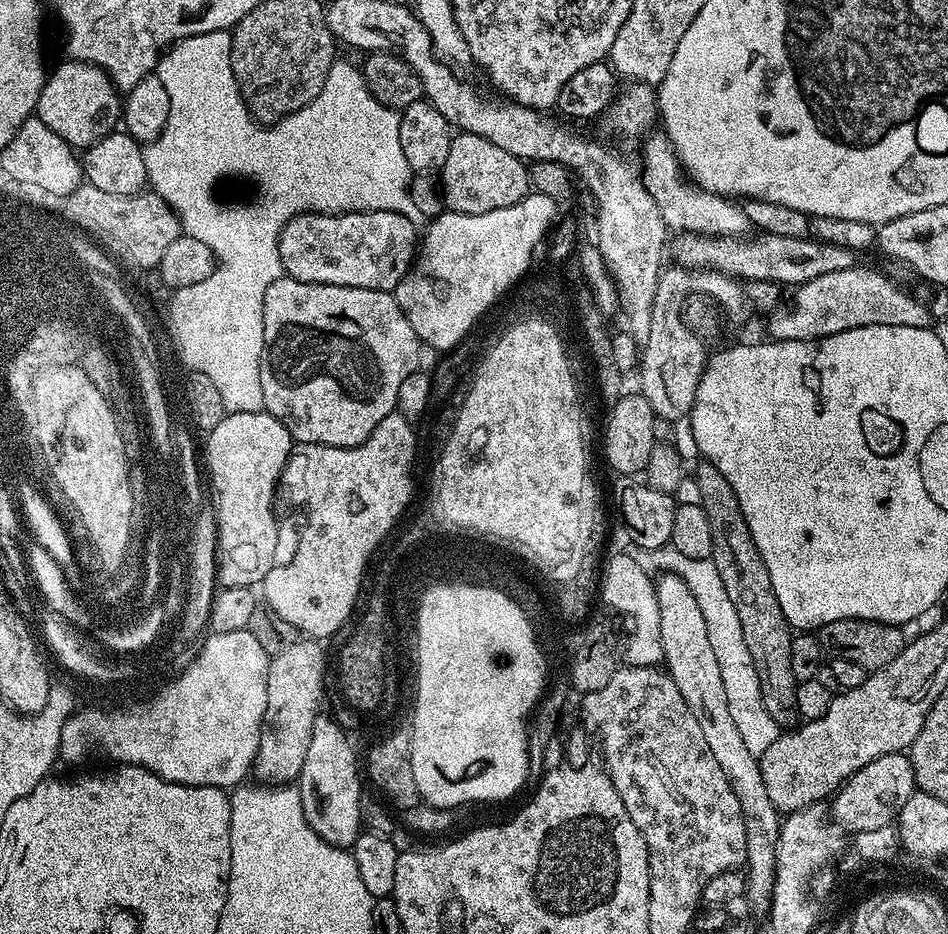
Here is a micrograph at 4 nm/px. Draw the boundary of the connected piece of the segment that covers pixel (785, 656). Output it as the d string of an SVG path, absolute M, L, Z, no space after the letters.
M700 462L694 470L694 477L701 498L700 508L706 510L710 534L714 534L711 559L718 570L718 578L722 578L722 586L726 586L726 595L730 602L734 602L734 610L738 610L738 622L742 622L742 638L746 638L746 650L750 650L754 670L758 674L762 702L774 718L777 729L795 729L798 724L798 681L794 678L794 670L790 670L790 642L794 635L793 629L782 614L782 606L778 606L770 574L766 570L764 559L760 557L760 551L750 534L750 526L742 514L742 506L738 506L738 498L730 482L722 478L722 470L718 470L718 466L707 462Z

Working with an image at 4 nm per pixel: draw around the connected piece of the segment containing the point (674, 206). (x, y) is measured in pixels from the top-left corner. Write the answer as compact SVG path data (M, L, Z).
M658 132L656 136L645 139L640 161L641 176L647 192L658 203L659 212L665 225L674 232L698 233L704 236L739 236L749 231L750 225L741 205L715 192L704 190L690 181L679 156L667 137Z

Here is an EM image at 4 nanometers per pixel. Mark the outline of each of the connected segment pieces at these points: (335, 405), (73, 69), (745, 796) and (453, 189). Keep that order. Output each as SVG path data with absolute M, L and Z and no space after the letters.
M284 274L274 282L270 282L270 286L266 286L264 305L262 306L262 330L264 331L264 345L260 359L260 381L262 382L264 408L274 418L278 418L285 424L289 432L292 433L293 441L301 444L325 444L339 448L353 448L366 442L366 438L370 438L374 426L378 426L378 422L382 422L382 418L397 411L398 386L402 386L402 382L406 382L406 378L410 378L410 374L417 371L418 368L418 348L421 340L416 337L414 326L398 306L392 292L366 290L354 286L311 284L295 280L293 276Z
M71 58L65 61L47 73L36 99L34 116L46 122L46 126L50 126L50 130L54 130L54 134L61 136L73 149L86 150L121 123L122 96L111 76L98 66Z
M671 574L661 577L654 585L658 618L661 620L663 663L674 686L678 686L678 694L682 694L686 706L690 706L690 714L694 714L694 719L698 721L698 727L710 746L710 754L714 754L718 766L722 766L722 774L726 774L738 798L746 826L746 868L748 864L751 883L753 880L756 884L771 885L776 879L776 843L780 837L781 813L777 812L774 802L770 802L759 759L746 750L746 742L742 742L742 734L738 734L738 726L734 726L734 717L726 702L726 689L722 687L722 672L718 670L718 660L714 658L714 650L710 647L706 622L702 618L702 610L698 610L694 594L690 594L682 578Z
M460 132L450 142L450 154L442 169L442 191L445 205L453 212L486 214L490 210L502 210L528 195L529 169L525 161L502 150L502 146L494 146L494 142L486 142L478 134Z

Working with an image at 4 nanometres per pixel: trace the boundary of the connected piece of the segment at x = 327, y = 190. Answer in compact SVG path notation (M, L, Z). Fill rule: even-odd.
M227 31L207 32L197 36L187 36L179 40L164 53L159 64L154 69L154 75L166 86L166 94L170 94L170 114L162 134L144 148L144 161L148 171L148 184L151 191L167 202L180 218L180 227L186 224L284 224L291 216L300 212L397 212L413 222L421 219L418 206L414 206L414 198L410 198L408 183L412 181L413 173L406 162L406 154L402 154L402 138L400 137L400 112L388 108L370 94L364 81L363 71L352 64L347 64L343 58L333 63L330 74L324 83L324 89L305 108L289 116L283 116L271 126L261 126L252 119L244 97L234 78L232 69L232 38Z

